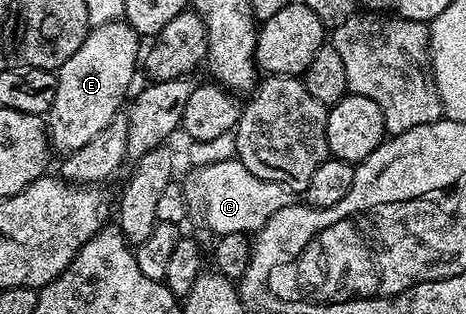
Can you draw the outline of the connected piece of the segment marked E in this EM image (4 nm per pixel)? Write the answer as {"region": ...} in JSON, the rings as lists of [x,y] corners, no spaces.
{"region":[[[124,20],[95,26],[84,44],[80,44],[57,70],[56,100],[52,100],[48,115],[48,137],[55,151],[62,150],[61,153],[67,155],[84,148],[88,140],[100,136],[120,114],[122,100],[132,84],[136,64],[140,62],[138,41],[140,36]]]}

